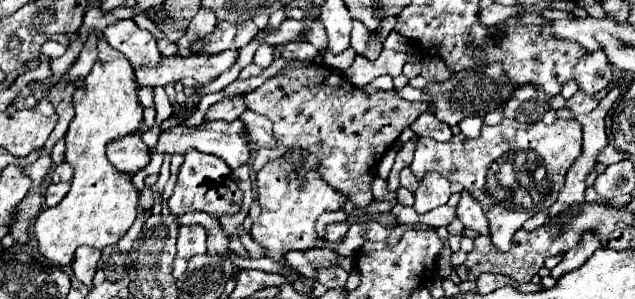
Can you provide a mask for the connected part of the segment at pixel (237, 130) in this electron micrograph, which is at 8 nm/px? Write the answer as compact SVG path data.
M216 120L216 122L204 122L200 126L194 126L194 128L188 128L184 124L180 126L174 126L174 128L168 128L160 134L156 146L150 148L150 152L158 152L158 154L186 154L186 150L198 150L198 152L204 152L204 154L216 154L218 158L222 158L232 170L246 164L248 158L250 158L250 144L244 140L244 126L240 120L234 120L234 122L222 122L222 120Z

